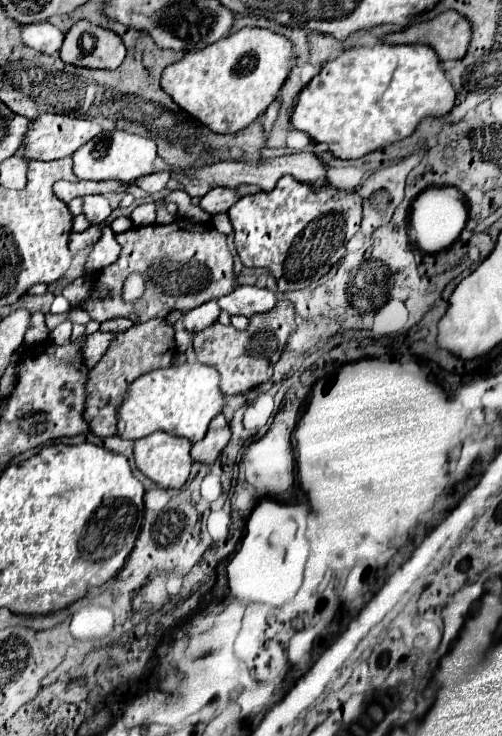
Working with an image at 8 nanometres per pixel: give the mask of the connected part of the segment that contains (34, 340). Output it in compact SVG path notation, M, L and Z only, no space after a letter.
M32 313L32 319L30 319L30 329L28 329L28 333L26 333L24 345L26 345L26 347L40 345L40 343L48 341L48 337L50 337L50 331L48 331L48 327L46 327L44 313Z

